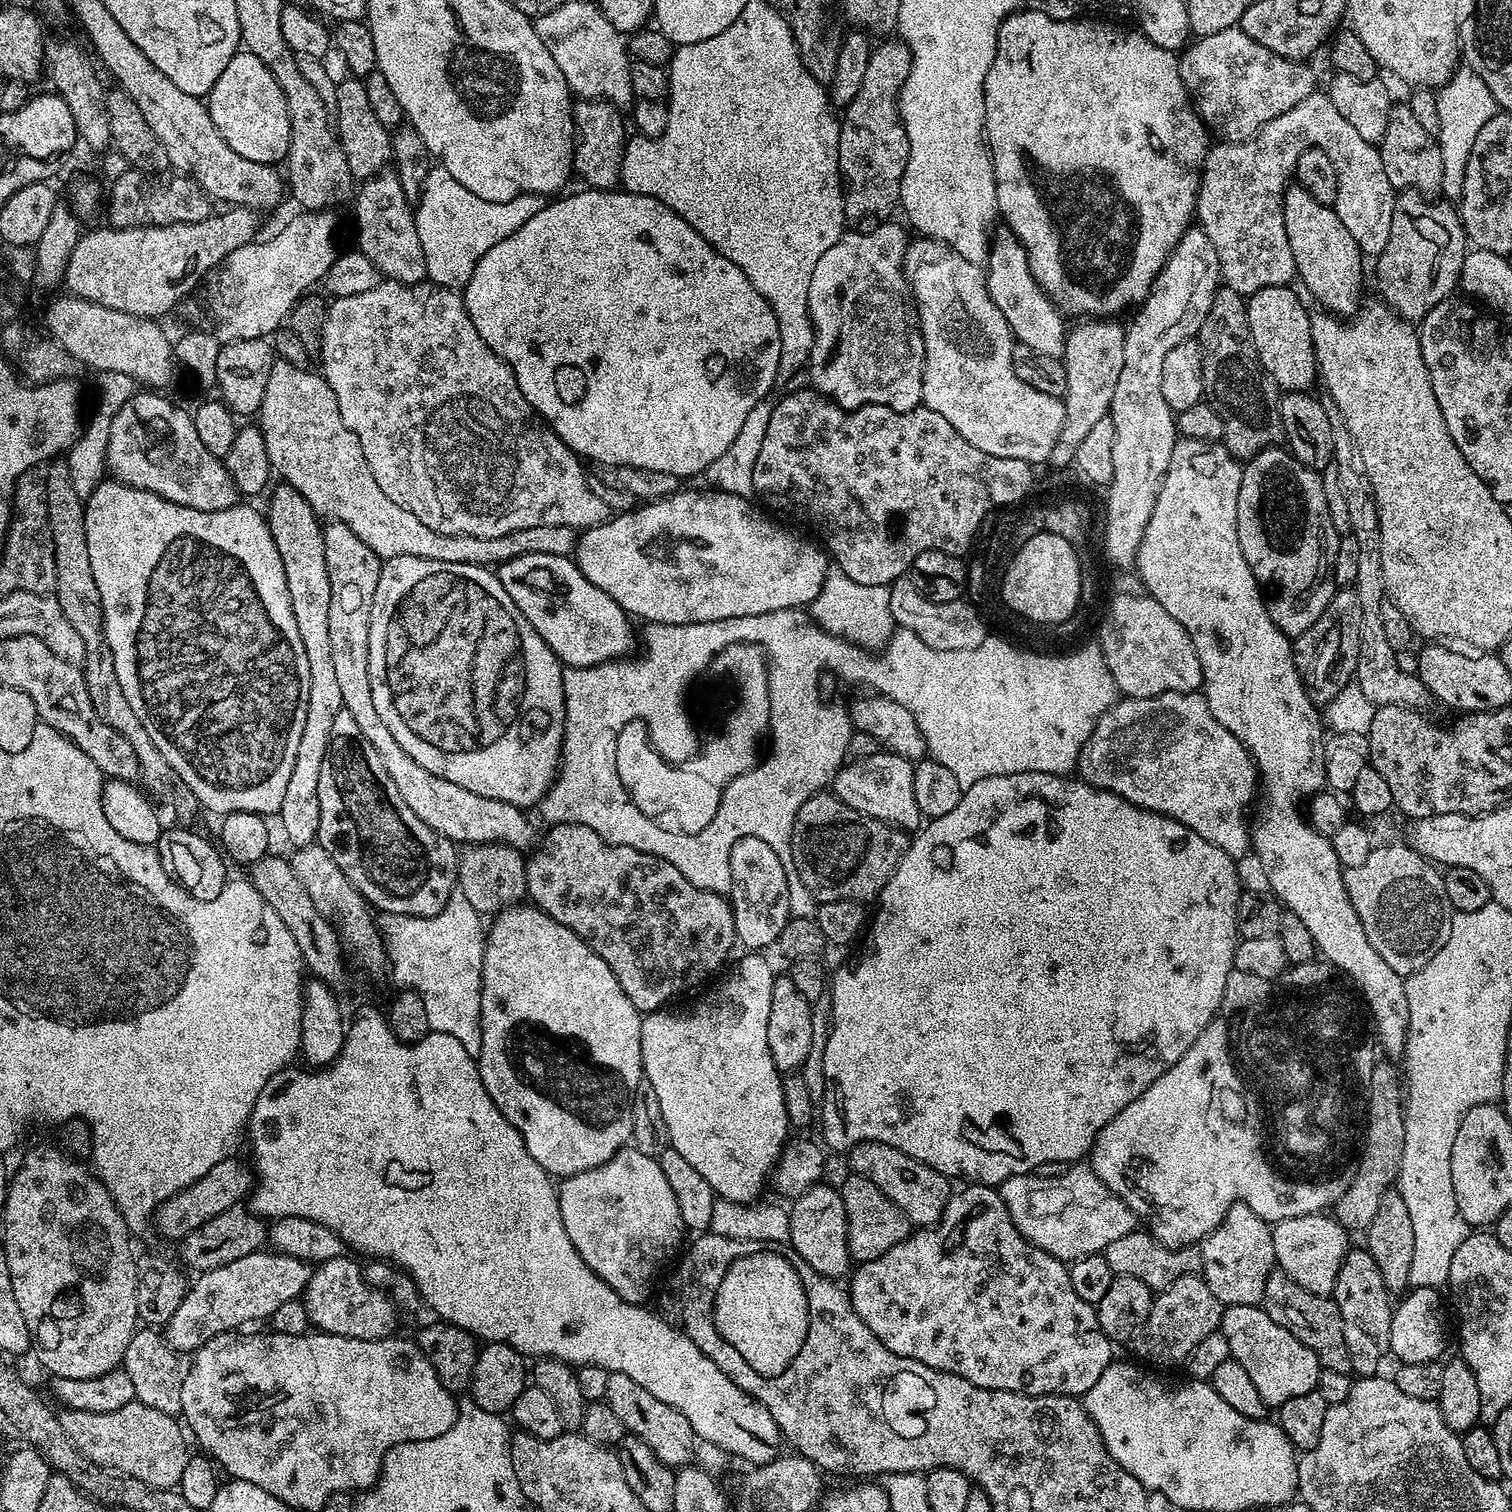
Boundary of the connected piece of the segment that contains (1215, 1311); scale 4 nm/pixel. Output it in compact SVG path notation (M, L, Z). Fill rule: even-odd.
M1203 1275L1183 1276L1178 1278L1178 1282L1170 1282L1168 1288L1155 1293L1150 1314L1132 1337L1130 1347L1152 1364L1183 1365L1202 1338L1217 1332L1224 1310L1225 1305L1214 1298L1214 1290L1210 1290Z

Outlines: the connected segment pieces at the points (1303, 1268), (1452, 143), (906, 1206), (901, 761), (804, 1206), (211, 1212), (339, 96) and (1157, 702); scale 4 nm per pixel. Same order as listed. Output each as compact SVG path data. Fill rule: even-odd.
M1315 1212L1275 1221L1271 1230L1276 1268L1290 1274L1290 1278L1294 1278L1298 1286L1310 1290L1310 1294L1331 1296L1336 1289L1338 1270L1342 1270L1344 1255L1350 1250L1349 1229L1342 1227L1335 1215Z
M1471 66L1457 67L1456 72L1436 92L1438 102L1438 130L1440 149L1442 150L1442 186L1440 192L1448 202L1459 202L1462 198L1462 186L1466 174L1466 162L1470 158L1470 150L1474 150L1474 142L1478 134L1490 118L1498 114L1494 94L1486 87L1486 82Z
M865 1142L851 1150L853 1152L848 1156L848 1164L852 1168L849 1169L857 1176L870 1178L870 1182L874 1182L874 1186L878 1186L878 1190L882 1190L882 1194L886 1194L886 1198L890 1198L890 1202L894 1202L902 1214L906 1214L912 1225L931 1228L940 1221L948 1205L948 1197L954 1191L953 1185L948 1185L951 1184L949 1177L894 1146Z
M887 750L845 763L836 773L834 794L858 814L872 816L875 820L882 820L901 830L916 830L921 827L922 817L918 802L914 802L913 761Z
M827 1182L815 1184L801 1196L791 1201L789 1218L791 1247L818 1274L833 1278L844 1278L849 1275L850 1257L848 1255L848 1223L846 1222L846 1206L842 1206L842 1198L835 1187Z
M229 1158L218 1162L214 1170L210 1170L205 1176L158 1205L154 1213L154 1232L156 1228L158 1235L180 1242L186 1234L198 1230L198 1226L206 1226L210 1218L218 1218L222 1210L230 1210L234 1205L241 1203L254 1187L254 1172L247 1163L244 1165L236 1159Z
M347 78L336 85L336 106L334 109L334 127L340 138L340 145L346 154L353 177L363 182L379 176L389 167L392 158L392 138L389 129L378 122L369 99L366 98L366 86L363 79Z
M1199 691L1167 692L1150 698L1117 699L1094 726L1080 751L1079 779L1094 788L1103 788L1148 812L1161 812L1186 825L1194 834L1214 842L1226 854L1240 858L1250 848L1250 828L1244 824L1244 807L1258 796L1256 765L1244 743L1210 714L1210 706Z

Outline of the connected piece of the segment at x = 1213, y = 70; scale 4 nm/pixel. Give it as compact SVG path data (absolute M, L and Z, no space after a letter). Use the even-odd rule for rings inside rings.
M1238 26L1219 31L1218 34L1199 37L1195 42L1181 53L1180 73L1197 115L1204 121L1205 127L1221 141L1236 143L1256 136L1266 122L1293 109L1298 102L1315 91L1314 74L1307 63L1280 57L1254 41Z

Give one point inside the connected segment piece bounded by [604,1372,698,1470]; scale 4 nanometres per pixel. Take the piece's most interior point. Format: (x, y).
(666, 1432)

